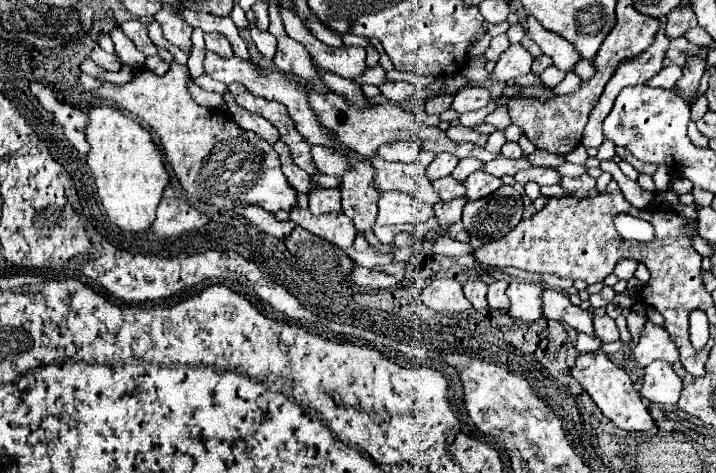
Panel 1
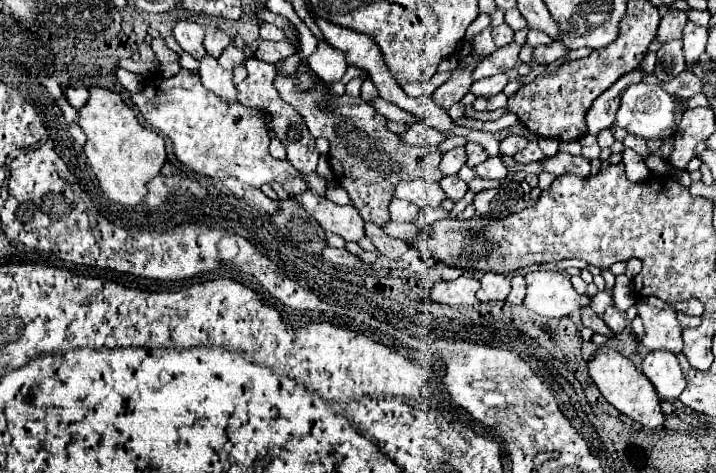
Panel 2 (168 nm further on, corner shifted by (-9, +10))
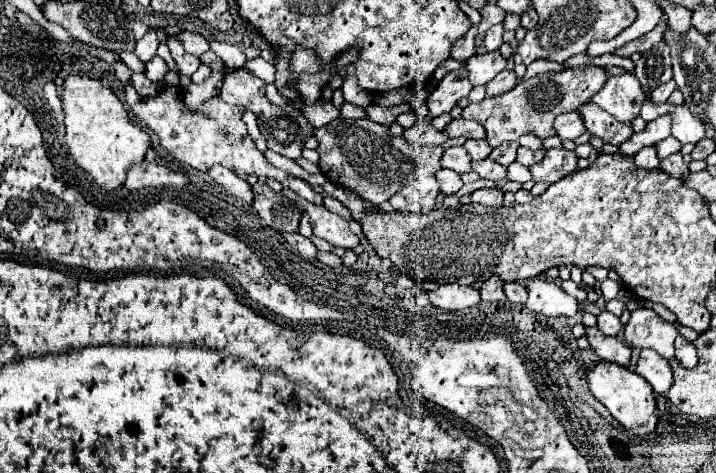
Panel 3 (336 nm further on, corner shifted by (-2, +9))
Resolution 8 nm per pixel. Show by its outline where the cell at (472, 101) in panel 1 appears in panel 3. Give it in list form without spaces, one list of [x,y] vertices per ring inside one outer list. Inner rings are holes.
[[[505,69],[505,71],[501,71],[495,79],[491,79],[491,81],[485,85],[485,89],[487,89],[487,97],[503,95],[503,93],[511,91],[515,85],[517,85],[517,77],[515,77],[515,73],[509,71],[509,69]]]

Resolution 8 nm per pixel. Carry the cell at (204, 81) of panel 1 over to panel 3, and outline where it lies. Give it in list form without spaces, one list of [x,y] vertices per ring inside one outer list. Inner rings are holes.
[[[258,57],[253,60],[248,60],[243,68],[248,69],[251,73],[264,80],[266,84],[274,83],[275,67],[273,63]]]

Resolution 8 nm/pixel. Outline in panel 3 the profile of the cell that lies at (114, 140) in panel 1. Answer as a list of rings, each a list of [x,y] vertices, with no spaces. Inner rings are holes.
[[[69,75],[65,79],[63,91],[63,111],[65,111],[65,141],[69,153],[77,165],[87,171],[97,185],[113,191],[125,183],[129,167],[143,163],[147,149],[151,149],[151,137],[131,119],[123,103],[113,95],[109,87],[89,77]]]

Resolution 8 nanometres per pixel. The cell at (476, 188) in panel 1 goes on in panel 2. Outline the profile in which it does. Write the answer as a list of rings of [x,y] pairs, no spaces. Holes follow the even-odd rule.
[[[500,156],[488,158],[486,162],[478,164],[474,170],[478,172],[478,176],[482,176],[482,178],[490,178],[490,180],[502,180],[502,178],[506,178],[506,174],[508,174],[508,168],[502,164]]]

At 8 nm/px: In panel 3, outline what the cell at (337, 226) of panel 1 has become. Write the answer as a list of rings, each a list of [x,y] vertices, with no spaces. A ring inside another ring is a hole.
[[[283,189],[283,193],[297,203],[297,207],[301,207],[301,211],[305,211],[309,215],[309,221],[313,225],[313,233],[321,239],[325,239],[327,243],[335,245],[335,247],[357,247],[359,245],[359,237],[353,233],[353,229],[349,227],[349,223],[327,211],[323,205],[313,205],[305,199],[301,199],[295,191],[289,191],[289,189]]]

